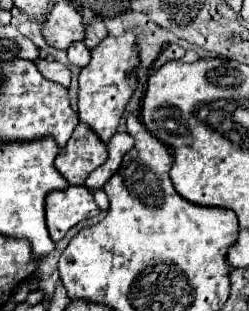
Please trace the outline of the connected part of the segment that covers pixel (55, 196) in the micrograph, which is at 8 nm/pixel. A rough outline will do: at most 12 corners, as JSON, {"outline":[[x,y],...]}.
{"outline":[[86,186],[46,196],[46,224],[54,242],[100,214]]}

